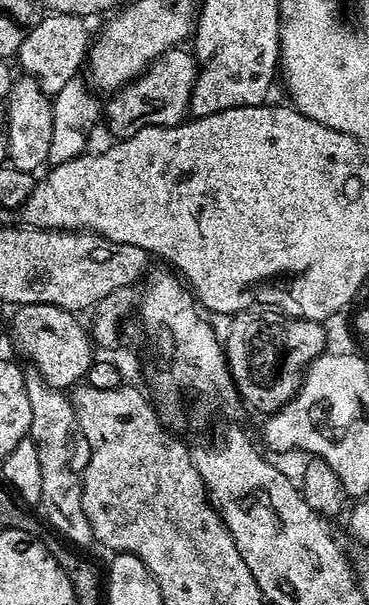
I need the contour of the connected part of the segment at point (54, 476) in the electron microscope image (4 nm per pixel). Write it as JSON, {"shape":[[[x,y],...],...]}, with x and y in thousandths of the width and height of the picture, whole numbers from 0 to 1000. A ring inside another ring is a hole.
{"shape":[[[68,610],[73,661],[84,666],[84,706],[76,727],[95,732],[106,745],[106,779],[117,779],[117,812],[106,841],[122,846],[146,883],[163,884],[190,902],[255,899],[252,873],[236,864],[236,851],[220,836],[220,792],[187,764],[187,727],[203,722],[198,664],[163,643],[144,643],[111,625],[98,610]]]}

